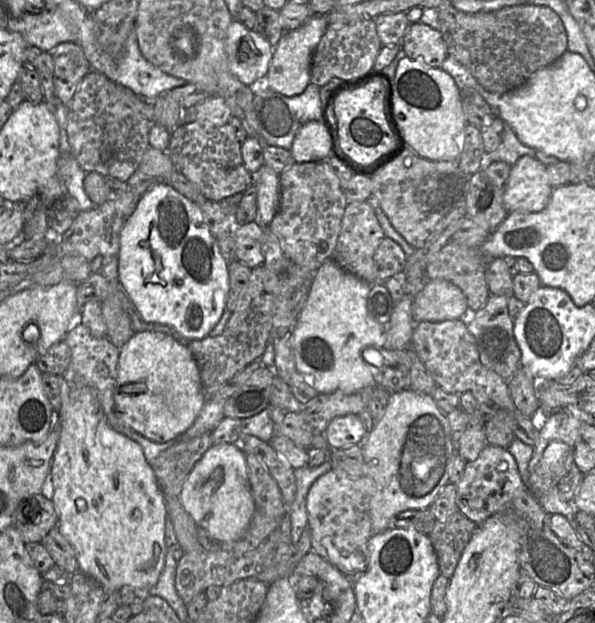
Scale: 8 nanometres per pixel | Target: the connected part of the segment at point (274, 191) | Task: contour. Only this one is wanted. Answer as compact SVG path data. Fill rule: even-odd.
M263 164L254 175L257 189L258 222L263 228L269 227L280 205L279 174Z

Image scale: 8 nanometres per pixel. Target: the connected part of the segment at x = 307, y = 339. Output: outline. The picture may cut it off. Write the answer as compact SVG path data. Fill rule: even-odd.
M332 258L325 261L315 271L315 273L312 276L312 285L309 291L307 301L297 318L296 325L292 333L291 347L295 357L295 364L296 364L297 371L301 372L305 377L307 377L310 380L311 384L319 394L331 394L336 391L340 391L345 394L353 394L363 389L370 389L371 387L377 385L374 380L373 373L370 369L370 364L367 363L363 358L363 351L364 349L371 346L374 346L376 348L384 348L386 342L386 326L375 321L368 312L367 300L368 300L370 289L371 289L370 283L344 270Z

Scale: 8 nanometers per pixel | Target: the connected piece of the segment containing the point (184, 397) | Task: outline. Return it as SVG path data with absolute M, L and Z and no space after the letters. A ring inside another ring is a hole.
M160 331L135 332L120 348L113 395L118 418L158 443L185 432L206 402L200 372L187 344Z

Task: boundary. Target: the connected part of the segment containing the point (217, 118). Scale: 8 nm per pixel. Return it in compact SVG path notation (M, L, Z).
M210 96L187 110L186 122L220 127L229 122L232 113L222 97Z

